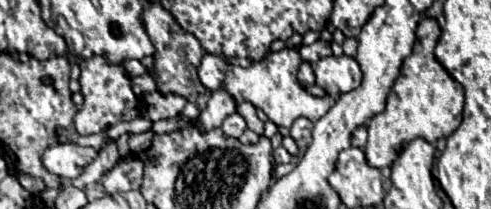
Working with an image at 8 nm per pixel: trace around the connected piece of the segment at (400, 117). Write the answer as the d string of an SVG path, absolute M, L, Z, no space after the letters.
M424 18L416 30L414 50L404 60L400 74L390 88L390 94L386 98L386 108L374 118L370 118L368 142L364 154L366 154L366 162L372 168L382 170L392 166L392 162L396 160L404 144L412 142L414 138L424 138L426 142L436 144L436 140L450 136L458 128L462 120L464 92L462 86L454 82L454 78L450 78L450 74L446 74L446 70L434 58L434 48L438 38L440 38L438 22L432 18Z

